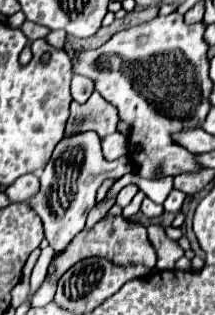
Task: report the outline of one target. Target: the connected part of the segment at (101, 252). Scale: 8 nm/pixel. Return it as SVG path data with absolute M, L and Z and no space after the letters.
M104 217L92 229L80 233L76 239L72 239L72 243L64 251L60 251L60 259L56 259L56 275L52 275L52 279L60 279L64 271L68 271L74 263L78 263L86 257L104 257L104 259L108 259L112 263L120 263L120 265L140 263L150 269L156 265L156 251L148 241L146 227L140 221L132 221L132 219L124 219L124 217Z

